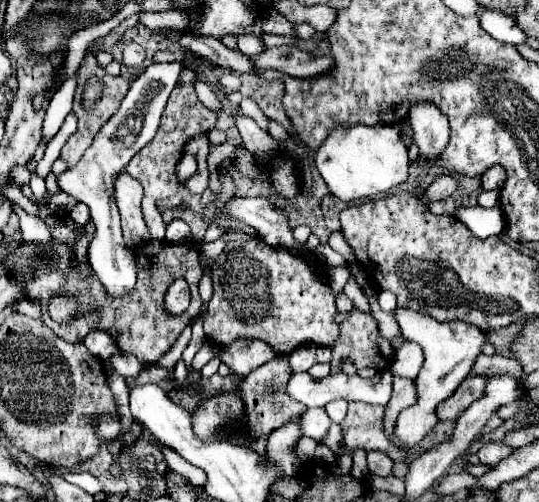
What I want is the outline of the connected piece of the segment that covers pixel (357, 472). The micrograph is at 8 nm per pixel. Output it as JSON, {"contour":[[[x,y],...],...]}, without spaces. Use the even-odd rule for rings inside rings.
{"contour":[[[358,448],[352,452],[352,458],[354,458],[354,466],[350,470],[350,476],[354,480],[364,480],[366,474],[368,474],[368,464],[366,464],[366,450]]]}

